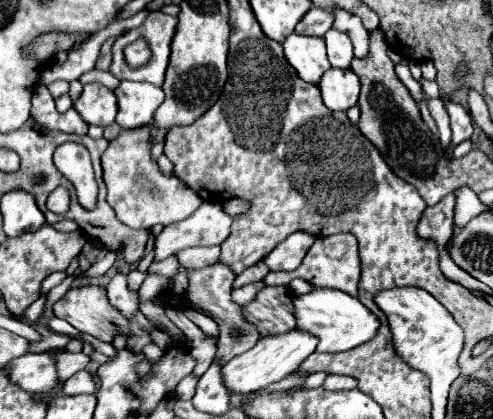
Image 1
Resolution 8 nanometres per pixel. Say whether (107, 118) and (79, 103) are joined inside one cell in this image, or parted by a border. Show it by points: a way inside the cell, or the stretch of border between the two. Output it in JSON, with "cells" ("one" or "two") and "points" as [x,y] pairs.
{"cells":"one","points":[[98,111],[79,104]]}

